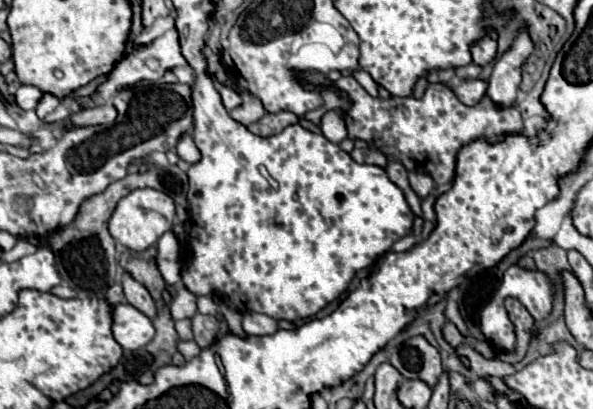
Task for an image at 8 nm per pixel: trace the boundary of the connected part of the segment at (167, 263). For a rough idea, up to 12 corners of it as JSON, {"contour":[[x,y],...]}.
{"contour":[[174,231],[157,242],[156,262],[167,285],[181,281]]}

